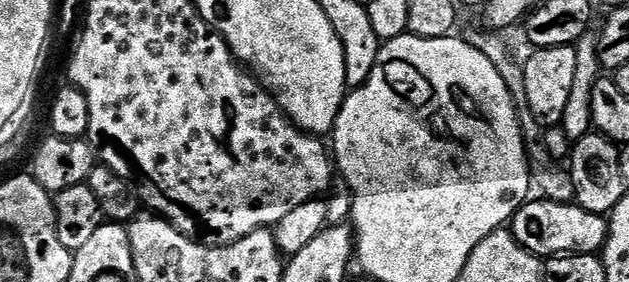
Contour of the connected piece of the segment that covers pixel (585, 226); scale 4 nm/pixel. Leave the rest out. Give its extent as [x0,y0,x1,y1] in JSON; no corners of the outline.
[510,197,609,259]

